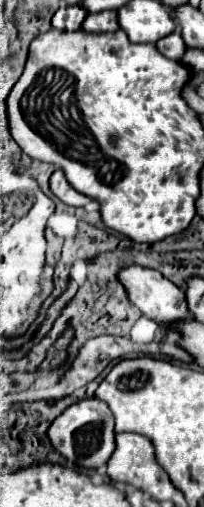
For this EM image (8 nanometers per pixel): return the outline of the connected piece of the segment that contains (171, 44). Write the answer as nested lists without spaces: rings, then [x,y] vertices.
[[[174,31],[172,35],[156,41],[156,47],[158,47],[158,51],[162,51],[162,55],[166,55],[168,59],[176,59],[176,61],[186,51],[186,45],[184,45],[184,41],[182,41],[182,37],[180,37],[178,31]]]

